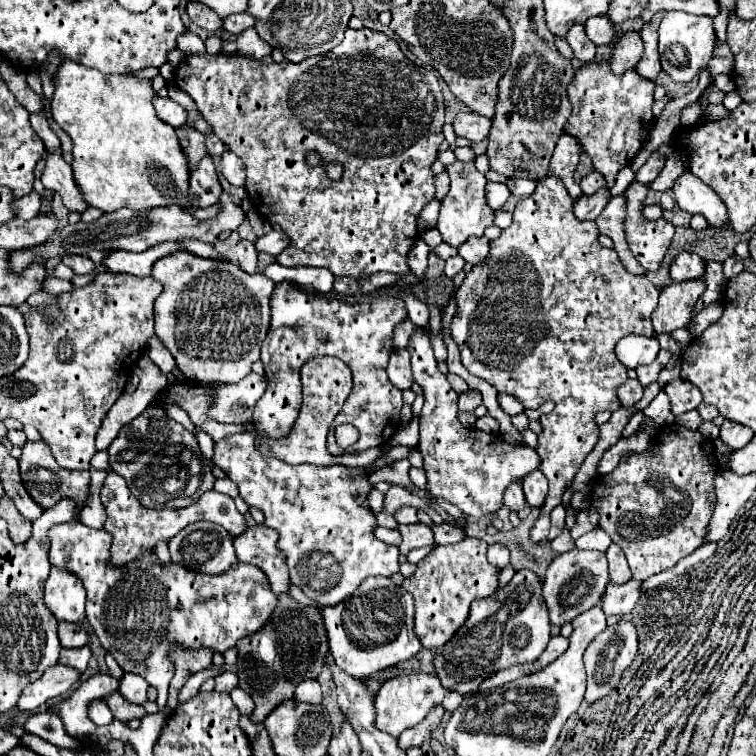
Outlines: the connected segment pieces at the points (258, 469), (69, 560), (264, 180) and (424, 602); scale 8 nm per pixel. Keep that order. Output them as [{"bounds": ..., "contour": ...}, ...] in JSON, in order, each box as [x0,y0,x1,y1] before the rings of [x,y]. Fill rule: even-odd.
[{"bounds":[212,430,400,606],"contour":[[[254,430],[230,434],[222,442],[214,442],[212,464],[222,468],[226,476],[236,482],[240,498],[262,510],[266,520],[264,524],[274,528],[280,534],[278,550],[286,556],[286,566],[290,580],[302,588],[302,592],[312,598],[318,606],[334,606],[350,596],[368,576],[392,576],[400,570],[400,550],[388,546],[374,536],[378,526],[374,512],[368,504],[368,494],[374,488],[368,480],[368,470],[364,468],[346,468],[346,466],[310,466],[310,464],[286,464],[280,458],[258,452],[258,436]]]},{"bounds":[48,520,276,712],"contour":[[[74,520],[52,526],[48,538],[50,538],[50,564],[74,572],[84,582],[88,594],[86,618],[94,628],[96,636],[100,638],[100,644],[116,658],[116,662],[124,672],[142,676],[150,686],[158,690],[156,704],[160,712],[166,708],[168,684],[174,676],[174,666],[166,654],[170,642],[178,642],[186,648],[208,646],[214,652],[224,652],[232,648],[240,638],[260,630],[276,606],[276,596],[270,590],[266,574],[262,574],[260,568],[250,564],[236,564],[224,574],[206,576],[186,570],[184,566],[178,566],[174,562],[164,566],[160,560],[156,560],[156,556],[142,554],[138,562],[128,564],[128,570],[112,570],[108,568],[112,536],[106,530],[94,530]]]},{"bounds":[176,28,444,278],"contour":[[[346,28],[344,40],[334,50],[330,50],[324,56],[306,58],[304,62],[298,62],[298,64],[290,62],[290,60],[284,60],[278,64],[272,60],[272,56],[266,56],[262,60],[242,58],[240,54],[188,56],[186,62],[182,62],[178,72],[176,72],[176,86],[192,96],[192,100],[196,102],[204,120],[212,126],[212,132],[236,156],[240,156],[244,160],[244,164],[246,164],[246,192],[248,192],[250,200],[254,202],[256,212],[264,220],[268,220],[270,224],[280,224],[280,228],[288,234],[290,246],[282,254],[276,256],[278,264],[282,264],[282,266],[320,266],[320,268],[328,268],[334,276],[350,276],[350,278],[366,278],[366,276],[372,276],[376,272],[392,272],[398,276],[410,274],[406,258],[408,258],[408,252],[418,238],[416,218],[418,218],[420,210],[424,208],[424,204],[434,200],[434,174],[432,174],[430,166],[436,160],[438,148],[444,140],[444,134],[442,134],[444,100],[442,100],[442,92],[440,92],[436,76],[430,70],[426,70],[424,66],[410,62],[402,54],[396,40],[390,40],[386,34],[370,30],[370,28],[360,28],[360,30]],[[306,150],[320,152],[320,156],[324,158],[324,164],[332,164],[332,162],[340,164],[344,168],[342,178],[340,180],[328,178],[324,166],[308,168],[304,162]]]},{"bounds":[402,536,498,648],"contour":[[[466,536],[464,540],[456,544],[446,544],[446,546],[434,546],[434,550],[418,562],[416,572],[402,582],[402,588],[408,590],[414,596],[414,608],[416,608],[416,618],[414,618],[414,634],[420,638],[424,648],[442,648],[454,632],[464,624],[468,618],[468,608],[474,598],[486,598],[498,590],[498,566],[490,566],[486,560],[486,548],[488,544],[480,538],[470,538]]]}]

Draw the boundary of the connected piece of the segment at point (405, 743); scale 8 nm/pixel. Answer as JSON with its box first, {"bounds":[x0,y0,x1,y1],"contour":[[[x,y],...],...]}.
{"bounds":[398,706,444,750],"contour":[[[438,706],[438,708],[436,708],[436,718],[434,718],[434,716],[428,716],[428,718],[424,718],[424,722],[420,722],[418,726],[414,726],[412,730],[402,732],[402,736],[398,738],[398,746],[400,746],[402,750],[408,750],[408,748],[412,748],[412,746],[420,746],[422,740],[432,732],[432,728],[438,728],[438,726],[440,726],[442,714],[444,714],[444,708]]]}

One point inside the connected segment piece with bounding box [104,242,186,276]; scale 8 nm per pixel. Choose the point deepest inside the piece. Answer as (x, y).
(139, 264)

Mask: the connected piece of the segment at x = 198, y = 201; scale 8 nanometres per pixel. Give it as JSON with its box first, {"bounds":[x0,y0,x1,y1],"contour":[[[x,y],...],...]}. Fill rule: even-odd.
{"bounds":[188,156,222,210],"contour":[[[210,156],[202,158],[198,168],[190,174],[188,196],[190,196],[190,206],[194,210],[214,206],[222,196],[222,186],[218,182],[218,174]]]}

